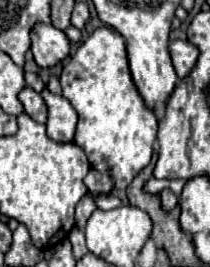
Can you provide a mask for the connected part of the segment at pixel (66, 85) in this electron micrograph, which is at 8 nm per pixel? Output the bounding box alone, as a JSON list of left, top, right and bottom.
[60,26,158,190]

